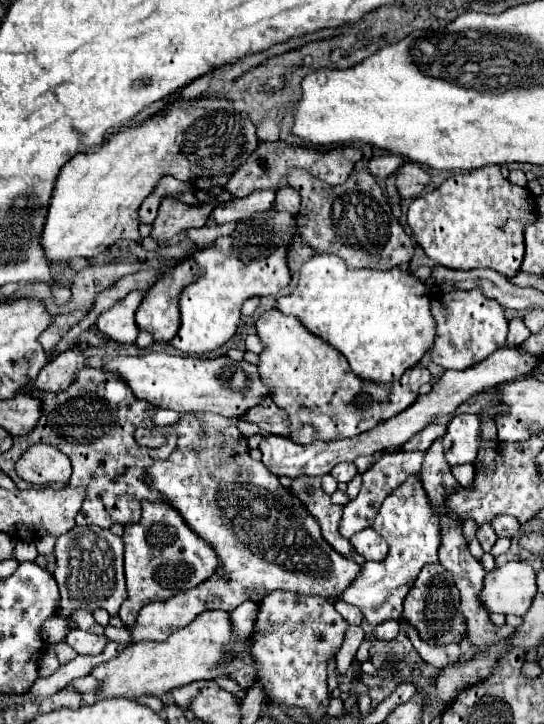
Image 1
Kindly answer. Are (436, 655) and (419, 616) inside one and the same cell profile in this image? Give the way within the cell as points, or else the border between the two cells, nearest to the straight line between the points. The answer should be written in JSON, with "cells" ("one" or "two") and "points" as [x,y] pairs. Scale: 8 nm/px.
{"cells":"two","points":[[401,617],[406,619],[406,622],[411,624],[415,631],[419,632],[418,636],[422,640],[427,641],[429,645],[460,645]]}

